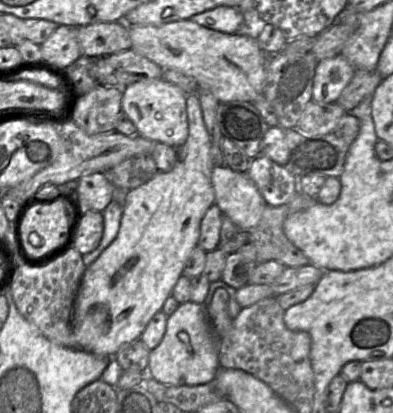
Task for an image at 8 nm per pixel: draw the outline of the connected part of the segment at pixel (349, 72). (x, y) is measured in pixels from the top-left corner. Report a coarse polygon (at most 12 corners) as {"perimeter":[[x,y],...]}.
{"perimeter":[[341,54],[318,61],[312,100],[336,102],[355,71]]}

